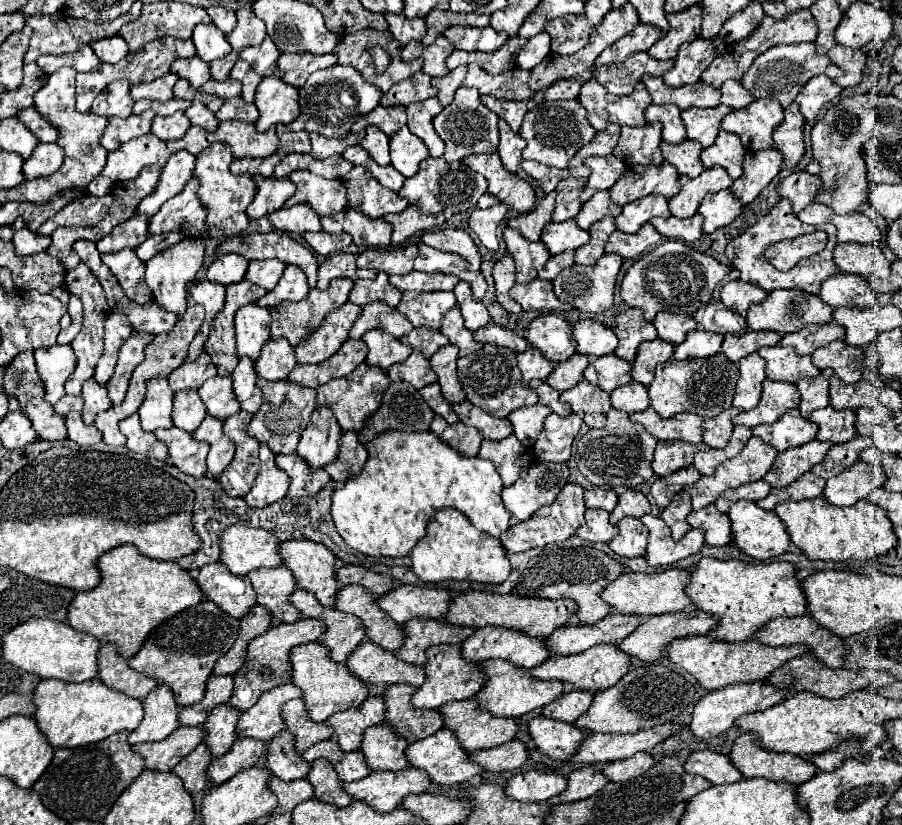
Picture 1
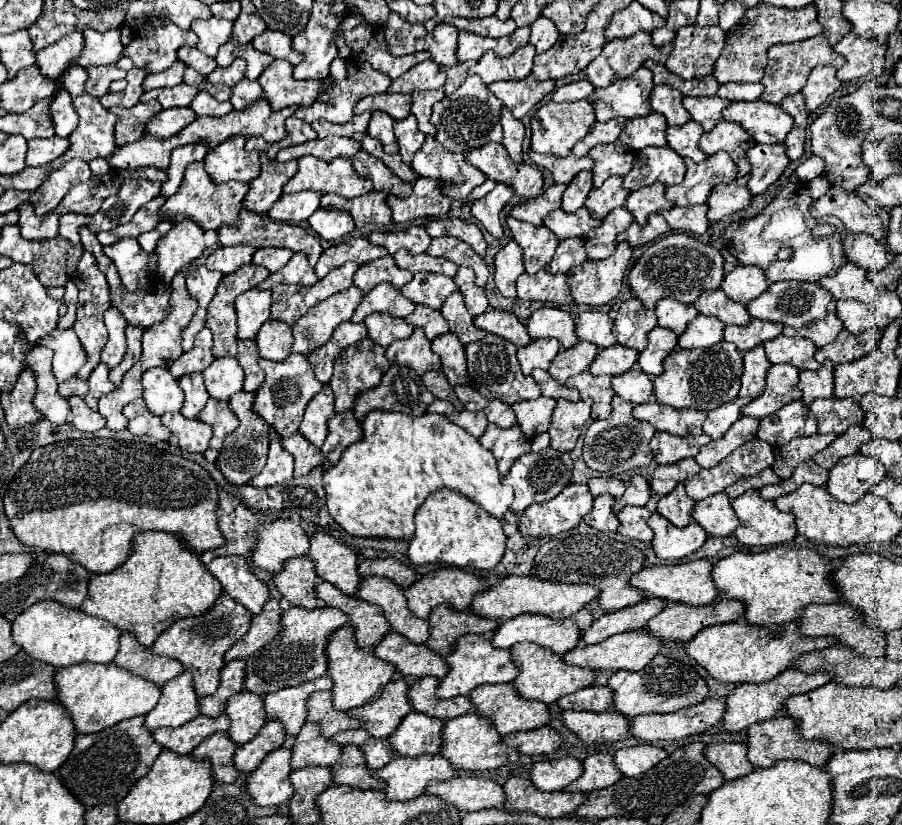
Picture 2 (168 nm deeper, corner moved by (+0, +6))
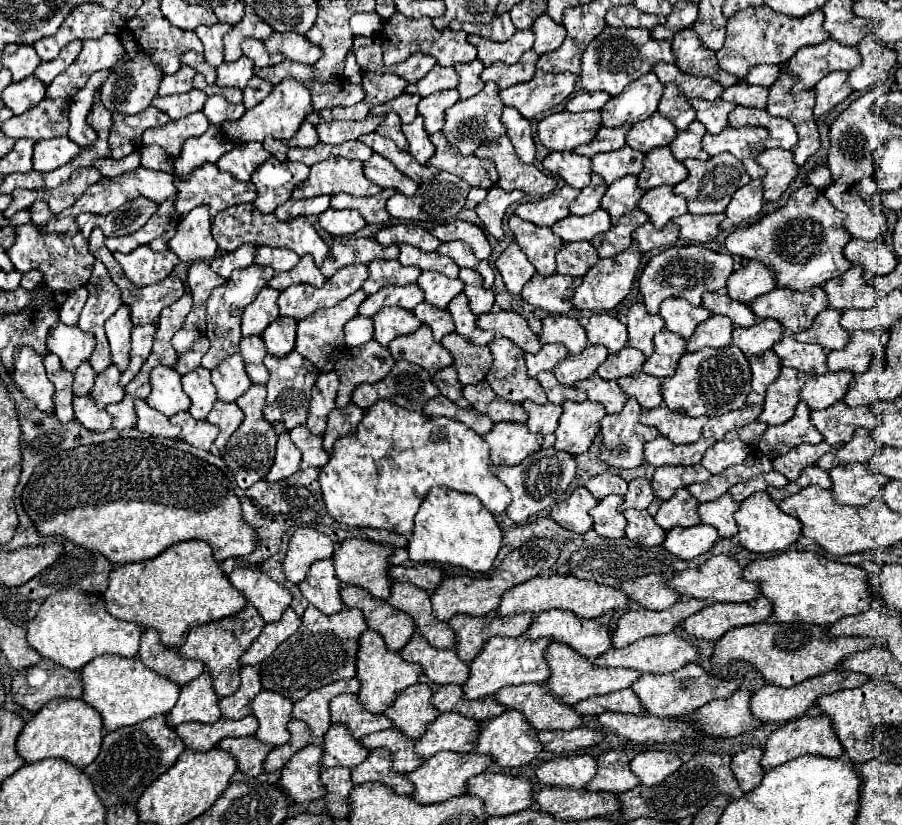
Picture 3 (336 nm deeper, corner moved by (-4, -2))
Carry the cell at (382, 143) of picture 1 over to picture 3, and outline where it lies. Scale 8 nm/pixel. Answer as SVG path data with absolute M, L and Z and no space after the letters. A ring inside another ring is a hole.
M393 112L387 114L385 120L381 122L381 126L377 128L377 134L385 136L385 138L391 138L391 140L397 144L399 150L407 152L409 144L407 144L407 138L405 138L403 132L401 132L401 122L399 122L399 116L397 116L397 114L393 114Z

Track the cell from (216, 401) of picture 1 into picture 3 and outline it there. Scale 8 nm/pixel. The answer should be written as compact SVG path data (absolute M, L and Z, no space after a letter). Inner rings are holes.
M233 354L227 360L223 360L211 372L211 380L217 388L221 402L235 402L251 386L251 380L245 372L245 366L239 354Z

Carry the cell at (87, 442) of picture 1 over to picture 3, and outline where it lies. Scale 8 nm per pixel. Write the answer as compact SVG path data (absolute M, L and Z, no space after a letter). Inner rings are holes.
M77 396L73 398L73 410L75 410L75 418L93 432L105 432L111 428L111 416L103 410L99 410L93 404L91 396Z

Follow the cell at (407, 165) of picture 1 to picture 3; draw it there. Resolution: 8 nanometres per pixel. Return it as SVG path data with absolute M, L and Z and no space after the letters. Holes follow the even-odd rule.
M417 116L411 124L405 124L405 126L403 126L403 134L405 134L407 142L409 142L409 154L411 154L417 162L425 164L425 162L433 156L435 146L431 144L429 134L427 134L425 128L423 128L423 118Z

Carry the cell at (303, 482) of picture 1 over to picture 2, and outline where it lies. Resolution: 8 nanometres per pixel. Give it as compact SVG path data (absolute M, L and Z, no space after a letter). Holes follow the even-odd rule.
M299 432L293 436L281 438L281 444L295 458L295 476L305 476L305 474L309 474L309 470L323 466L323 462L325 462L325 456L321 454L321 450L317 446L313 446L311 442L307 442L307 438L303 438Z

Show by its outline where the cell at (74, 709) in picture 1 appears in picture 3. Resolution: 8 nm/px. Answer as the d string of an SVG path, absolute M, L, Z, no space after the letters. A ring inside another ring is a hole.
M101 656L91 660L81 670L81 684L83 684L83 700L99 710L103 720L103 730L113 732L117 728L139 724L151 716L167 714L177 704L179 686L153 670L145 668L139 658L119 658L119 656Z

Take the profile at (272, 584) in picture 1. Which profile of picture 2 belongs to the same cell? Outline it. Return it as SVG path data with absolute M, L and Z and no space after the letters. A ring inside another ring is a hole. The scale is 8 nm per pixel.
M299 556L285 562L285 570L273 576L273 582L281 596L289 600L293 606L301 608L317 608L317 572L315 564L309 556Z

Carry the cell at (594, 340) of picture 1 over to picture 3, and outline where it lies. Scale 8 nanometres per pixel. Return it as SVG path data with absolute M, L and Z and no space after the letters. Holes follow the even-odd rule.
M595 314L587 320L585 332L589 338L589 344L601 344L609 352L619 352L627 342L627 328L617 318L611 318L609 314Z

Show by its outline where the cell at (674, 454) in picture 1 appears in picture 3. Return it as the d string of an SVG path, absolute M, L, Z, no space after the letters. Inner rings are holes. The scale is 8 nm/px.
M657 436L653 442L645 446L645 460L653 464L655 468L665 466L665 464L675 464L675 466L689 466L689 464L699 464L705 450L715 444L713 438L699 438L693 444L673 444L665 436Z

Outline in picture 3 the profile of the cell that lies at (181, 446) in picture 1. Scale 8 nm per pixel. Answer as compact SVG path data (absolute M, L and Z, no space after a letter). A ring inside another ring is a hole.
M179 412L175 416L169 418L173 424L179 424L181 426L181 438L195 446L195 448L201 448L201 450L209 450L219 434L219 428L217 426L211 426L209 422L205 420L193 420L189 412Z

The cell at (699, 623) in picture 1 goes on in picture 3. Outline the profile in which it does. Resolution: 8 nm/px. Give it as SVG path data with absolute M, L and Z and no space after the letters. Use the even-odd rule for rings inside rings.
M757 596L755 600L743 604L707 604L703 610L683 620L679 628L699 640L719 640L731 628L765 622L769 616L771 604L765 596Z

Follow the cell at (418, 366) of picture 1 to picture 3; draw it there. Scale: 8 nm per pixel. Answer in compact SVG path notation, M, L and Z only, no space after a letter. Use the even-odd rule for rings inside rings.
M421 326L417 332L395 338L389 344L389 350L395 360L407 360L423 370L427 370L431 376L437 374L437 370L443 370L445 366L453 364L453 356L433 340L433 334L429 326Z

